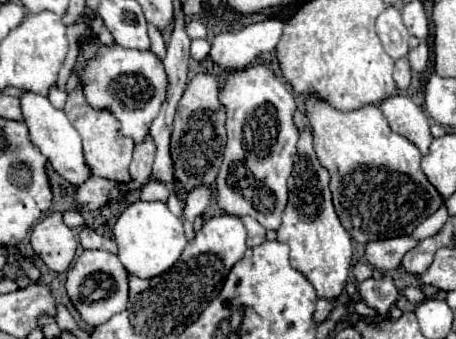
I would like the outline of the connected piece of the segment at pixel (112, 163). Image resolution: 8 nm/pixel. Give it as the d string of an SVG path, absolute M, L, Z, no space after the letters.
M77 85L77 89L73 93L69 93L63 111L83 139L83 155L87 159L87 167L91 167L91 173L97 177L127 183L129 181L129 163L131 163L131 153L133 153L135 143L129 137L119 133L119 121L109 111L93 109L85 101L81 85Z

